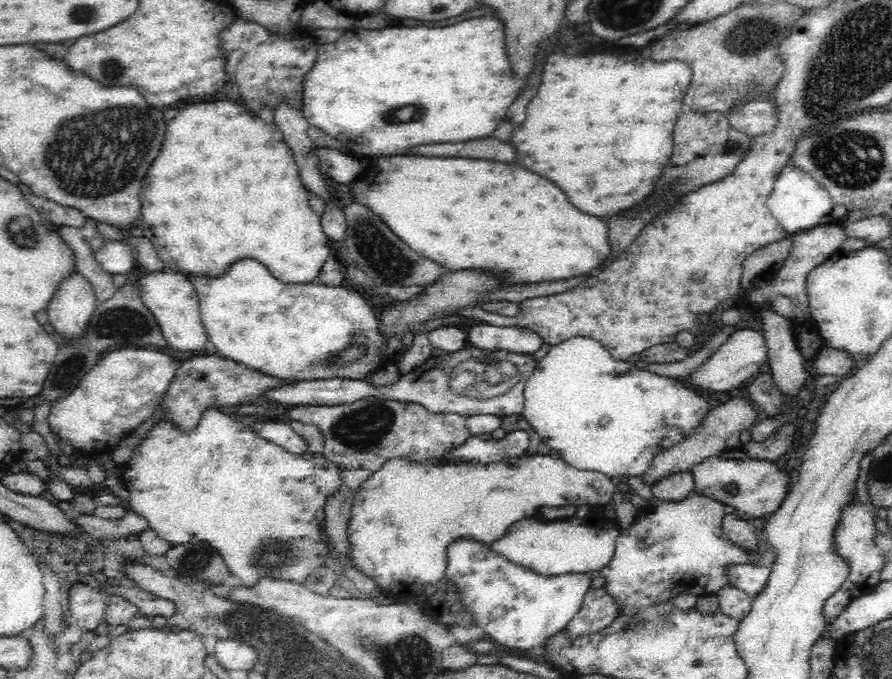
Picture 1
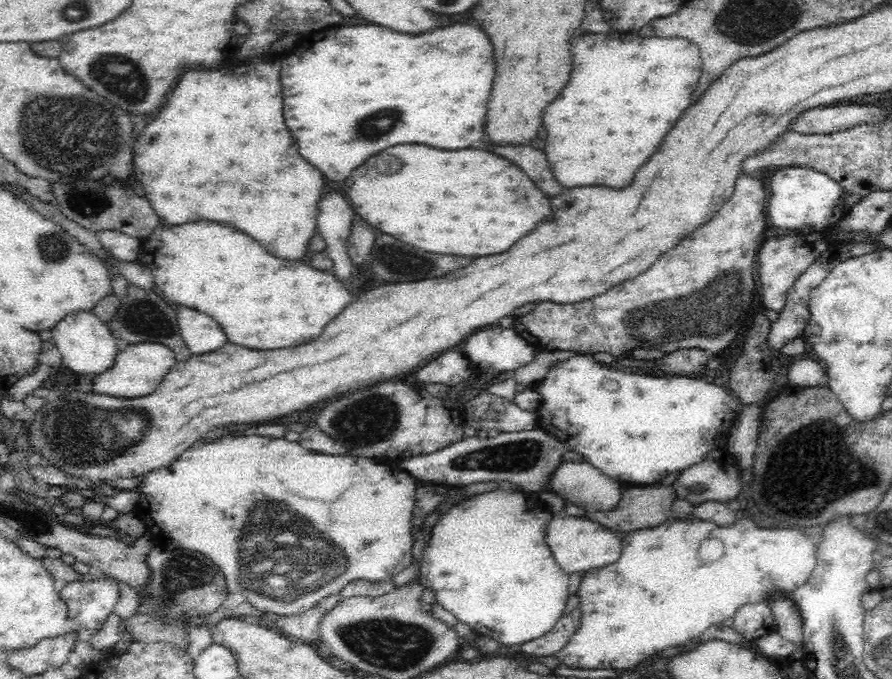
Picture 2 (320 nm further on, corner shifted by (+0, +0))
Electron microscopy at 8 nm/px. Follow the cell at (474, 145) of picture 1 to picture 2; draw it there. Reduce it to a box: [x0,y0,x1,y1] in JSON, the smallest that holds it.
[490,146,562,196]

